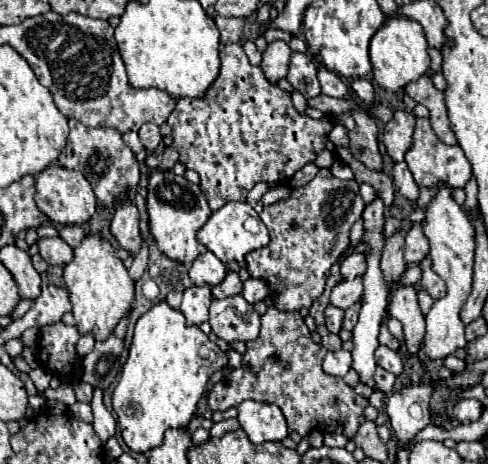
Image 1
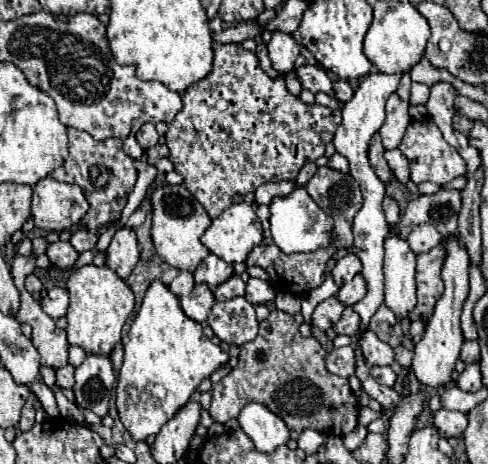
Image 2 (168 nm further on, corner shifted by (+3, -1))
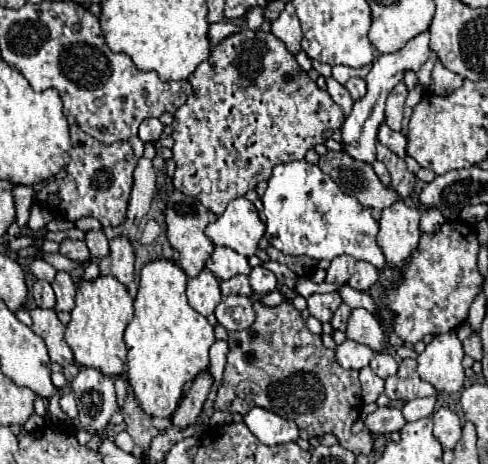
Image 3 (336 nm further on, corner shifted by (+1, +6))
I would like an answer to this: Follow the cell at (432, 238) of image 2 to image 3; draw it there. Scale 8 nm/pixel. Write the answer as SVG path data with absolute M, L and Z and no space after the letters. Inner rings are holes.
M426 209L422 213L422 217L420 217L420 231L426 233L426 235L432 235L432 233L436 233L440 229L442 223L444 223L444 217L442 217L440 211Z

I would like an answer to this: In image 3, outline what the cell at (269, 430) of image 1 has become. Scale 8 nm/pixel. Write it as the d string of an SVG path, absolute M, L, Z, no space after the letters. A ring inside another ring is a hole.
M254 407L244 415L246 427L258 437L264 445L278 445L298 439L298 427L294 421L284 419L262 407Z

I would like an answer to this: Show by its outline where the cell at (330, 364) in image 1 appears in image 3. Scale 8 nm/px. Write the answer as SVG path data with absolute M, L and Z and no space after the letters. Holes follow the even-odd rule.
M346 339L342 345L338 345L334 353L336 353L336 361L340 367L356 369L356 371L366 367L370 363L370 359L374 357L372 349L368 349L366 345L360 345L356 341L350 341L350 339Z

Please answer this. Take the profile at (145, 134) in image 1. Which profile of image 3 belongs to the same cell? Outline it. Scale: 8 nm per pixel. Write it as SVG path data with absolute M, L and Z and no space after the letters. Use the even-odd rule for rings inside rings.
M144 119L144 121L140 123L138 137L140 137L144 143L148 143L148 141L154 143L154 141L160 139L162 129L164 129L164 125L162 125L158 119Z

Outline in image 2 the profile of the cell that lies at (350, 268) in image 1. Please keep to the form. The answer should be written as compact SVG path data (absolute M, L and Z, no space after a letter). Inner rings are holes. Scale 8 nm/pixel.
M346 254L344 258L340 258L336 262L336 266L332 270L332 278L334 278L334 282L338 286L342 286L342 284L350 282L360 270L362 270L362 264L360 264L358 256L356 254Z

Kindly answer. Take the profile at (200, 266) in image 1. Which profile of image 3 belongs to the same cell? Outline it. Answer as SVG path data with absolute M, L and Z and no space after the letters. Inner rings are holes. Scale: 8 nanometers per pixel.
M216 247L214 253L210 255L210 259L206 261L206 267L220 279L230 279L238 273L250 273L250 265L248 259L238 255L236 251L228 249L228 247Z

